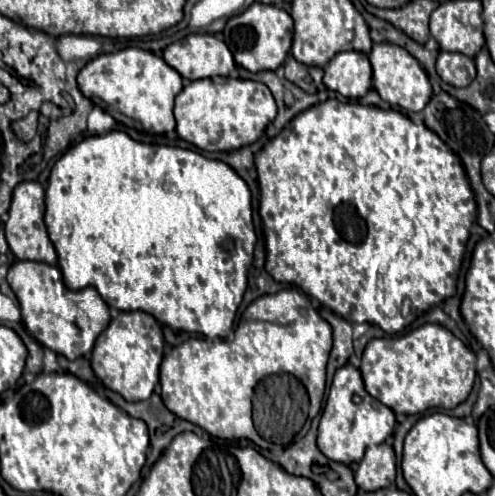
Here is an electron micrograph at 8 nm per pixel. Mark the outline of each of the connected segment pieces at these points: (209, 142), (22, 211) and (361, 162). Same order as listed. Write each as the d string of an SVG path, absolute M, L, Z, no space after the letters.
M231 77L191 81L175 99L175 121L179 137L203 151L233 151L251 145L263 135L265 127L275 119L275 115L275 99L263 83Z
M23 181L15 187L13 199L11 199L11 209L9 209L9 219L5 223L5 235L9 249L17 259L37 259L49 265L57 263L57 253L53 243L49 241L47 227L43 221L45 215L45 191L37 181Z
M327 99L325 103L313 105L301 115L293 117L283 131L271 139L257 155L255 165L259 173L261 201L259 215L265 227L265 243L267 243L267 273L279 283L293 283L305 295L317 299L323 307L329 307L335 315L349 319L349 323L371 323L379 325L385 333L403 331L415 317L455 295L457 275L463 261L465 245L469 239L469 229L477 217L477 205L473 189L467 181L461 161L449 147L439 139L437 133L429 131L425 125L415 125L409 117L399 111L383 111L379 107L361 105L361 103L341 103L337 99Z

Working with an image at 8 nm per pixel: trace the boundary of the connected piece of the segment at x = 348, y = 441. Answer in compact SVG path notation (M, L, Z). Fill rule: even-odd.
M347 363L345 367L339 367L333 377L329 397L325 401L325 409L319 423L317 447L327 459L351 465L363 459L363 453L367 447L383 443L393 433L395 423L397 421L393 411L365 391L359 369Z

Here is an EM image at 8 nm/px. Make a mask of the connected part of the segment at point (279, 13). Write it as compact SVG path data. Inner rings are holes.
M253 3L247 11L241 15L235 15L227 21L223 29L223 37L227 47L233 53L233 59L237 65L245 67L247 71L275 71L279 65L283 65L293 39L293 19L287 11L265 5L265 3Z

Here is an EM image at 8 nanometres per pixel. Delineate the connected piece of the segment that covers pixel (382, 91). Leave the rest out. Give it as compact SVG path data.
M377 43L377 45L373 45L373 49L369 53L369 61L373 67L373 87L381 95L383 101L403 107L407 111L423 111L423 107L429 103L429 99L433 95L433 89L431 89L431 83L423 71L423 67L409 51L405 51L399 45Z

